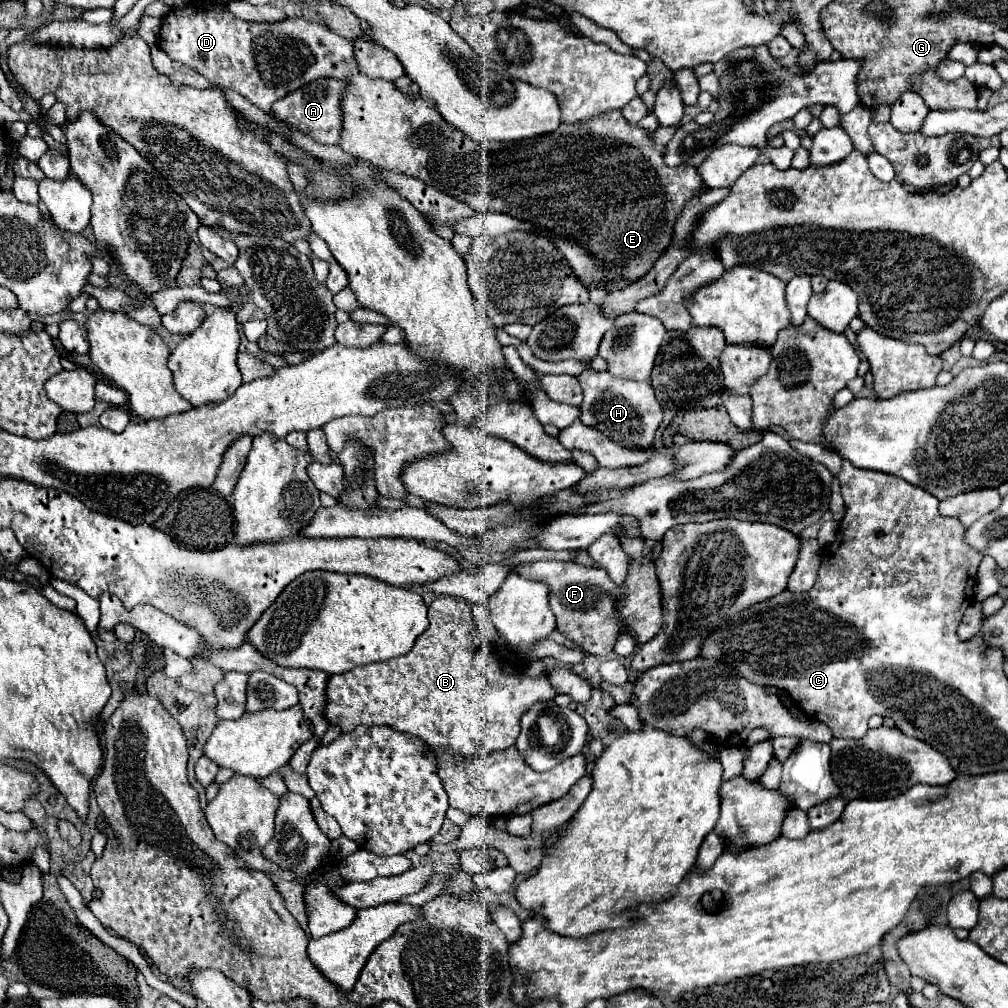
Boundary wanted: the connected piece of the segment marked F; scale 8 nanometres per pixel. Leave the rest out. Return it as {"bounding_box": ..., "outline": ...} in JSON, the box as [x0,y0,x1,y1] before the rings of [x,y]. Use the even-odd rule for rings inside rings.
{"bounding_box":[510,558,662,658],"outline":[[[648,558],[634,560],[628,570],[626,584],[618,588],[606,570],[600,568],[584,568],[572,562],[560,560],[540,560],[530,564],[518,564],[510,568],[510,572],[518,572],[526,580],[538,580],[548,584],[550,588],[550,608],[556,616],[556,628],[568,636],[574,644],[578,644],[584,652],[606,658],[620,634],[620,618],[636,638],[638,644],[646,644],[652,640],[662,628],[662,600],[660,586],[654,574],[654,562]]]}

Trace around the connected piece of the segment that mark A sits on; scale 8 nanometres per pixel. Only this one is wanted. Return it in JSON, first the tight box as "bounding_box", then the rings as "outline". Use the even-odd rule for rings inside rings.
{"bounding_box":[272,80,344,144],"outline":[[[316,80],[306,84],[304,88],[294,90],[292,94],[280,98],[272,104],[272,114],[278,120],[288,122],[290,126],[302,130],[304,134],[312,136],[320,144],[338,144],[340,140],[340,96],[342,96],[344,80]]]}

